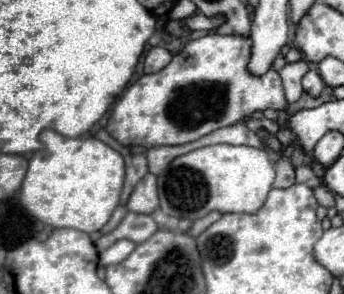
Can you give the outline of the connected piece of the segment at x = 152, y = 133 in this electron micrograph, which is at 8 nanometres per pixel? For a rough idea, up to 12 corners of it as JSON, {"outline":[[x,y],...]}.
{"outline":[[206,34],[140,76],[106,130],[180,146],[288,102],[252,38]]}

